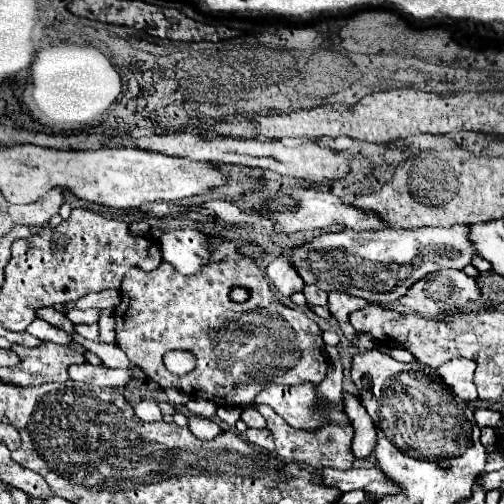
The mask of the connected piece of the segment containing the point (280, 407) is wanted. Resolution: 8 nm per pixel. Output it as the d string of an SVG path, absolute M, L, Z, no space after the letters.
M271 384L267 386L265 390L261 390L255 400L251 404L247 404L243 408L243 414L241 414L241 420L251 426L251 428L263 428L265 426L265 418L259 414L259 406L261 404L267 404L271 406L289 426L293 428L299 428L299 430L307 430L307 432L313 432L317 428L323 428L323 426L329 426L329 424L337 424L337 426L349 426L349 418L347 414L343 412L341 406L337 404L331 404L327 400L323 400L317 392L317 384L297 384L297 386L279 386L279 384Z

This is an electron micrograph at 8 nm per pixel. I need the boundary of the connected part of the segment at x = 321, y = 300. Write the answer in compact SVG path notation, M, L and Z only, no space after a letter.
M307 284L307 286L303 288L303 294L305 294L305 298L307 298L309 304L327 306L327 292L323 292L323 290L315 288L315 286L309 286L309 284Z

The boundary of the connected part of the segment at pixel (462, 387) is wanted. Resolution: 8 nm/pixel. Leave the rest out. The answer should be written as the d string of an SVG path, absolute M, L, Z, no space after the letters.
M467 358L449 360L445 366L437 368L437 372L457 398L461 398L465 402L477 400L477 388L473 384L473 374L475 374L473 360L467 360Z

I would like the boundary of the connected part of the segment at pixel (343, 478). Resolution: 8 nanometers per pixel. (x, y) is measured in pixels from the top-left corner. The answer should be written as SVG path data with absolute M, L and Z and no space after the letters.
M323 468L319 472L319 478L323 484L335 484L341 492L349 492L349 490L363 490L369 482L373 480L381 480L387 482L387 478L377 472L377 468L371 470L333 470L333 468Z

